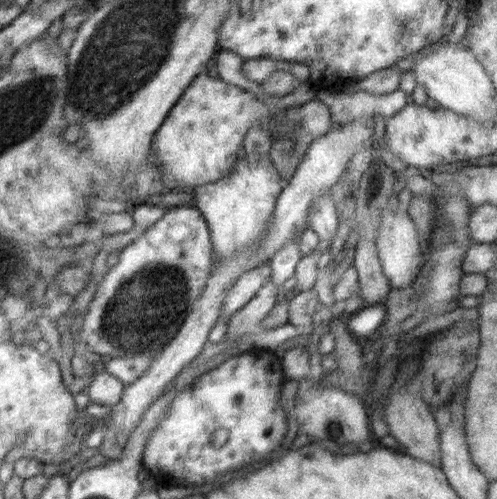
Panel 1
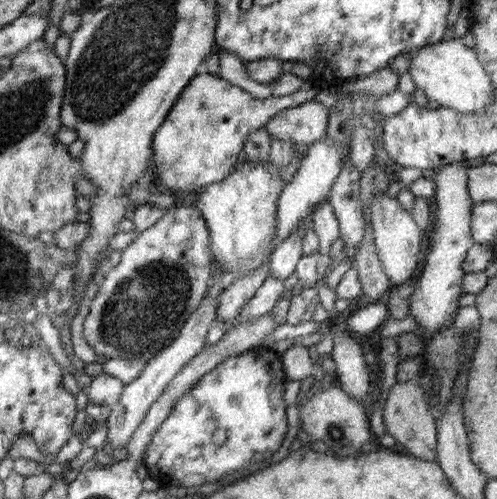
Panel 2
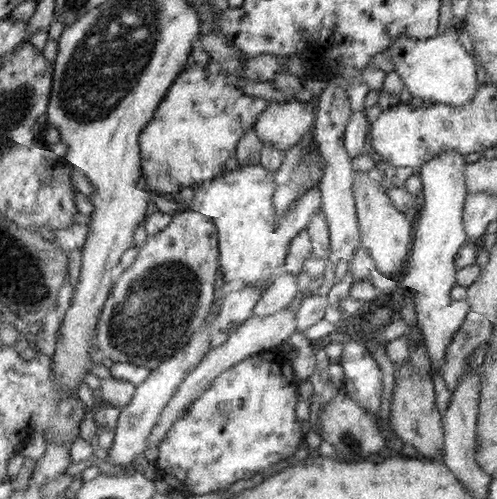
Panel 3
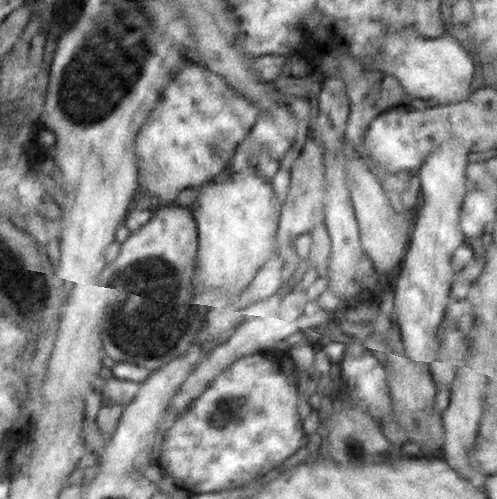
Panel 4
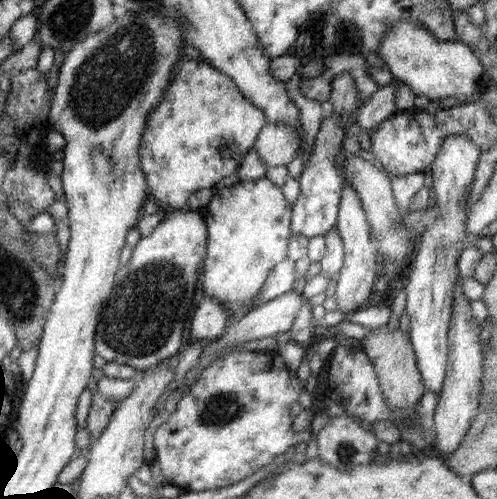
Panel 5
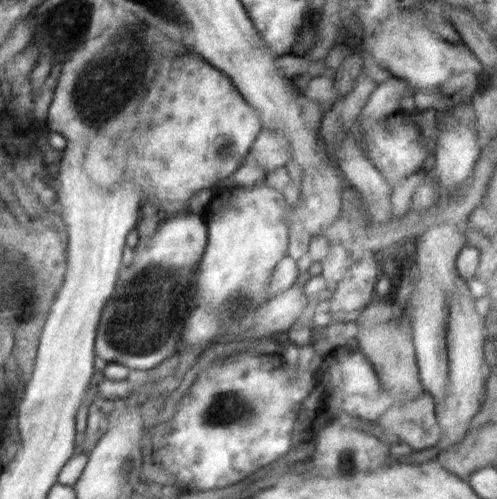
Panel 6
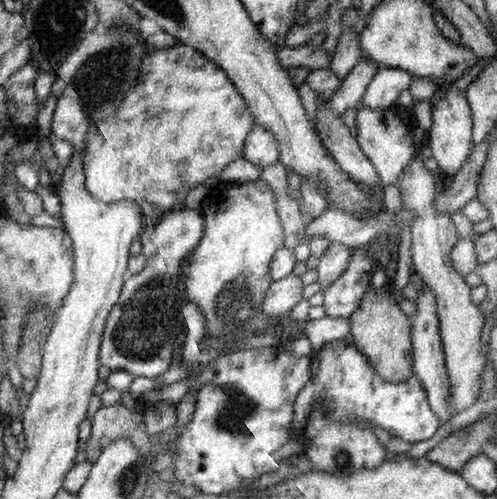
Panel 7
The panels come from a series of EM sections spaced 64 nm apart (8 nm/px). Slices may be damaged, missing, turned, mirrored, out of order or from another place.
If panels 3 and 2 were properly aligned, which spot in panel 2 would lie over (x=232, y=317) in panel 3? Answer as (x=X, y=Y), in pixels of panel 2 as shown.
(x=223, y=314)

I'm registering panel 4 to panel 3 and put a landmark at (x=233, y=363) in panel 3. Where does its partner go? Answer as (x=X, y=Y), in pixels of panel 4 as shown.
(x=234, y=362)

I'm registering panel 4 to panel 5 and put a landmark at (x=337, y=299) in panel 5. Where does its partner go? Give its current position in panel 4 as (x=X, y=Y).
(x=327, y=297)

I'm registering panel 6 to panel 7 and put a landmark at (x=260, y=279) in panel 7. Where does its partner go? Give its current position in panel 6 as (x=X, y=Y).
(x=265, y=286)

